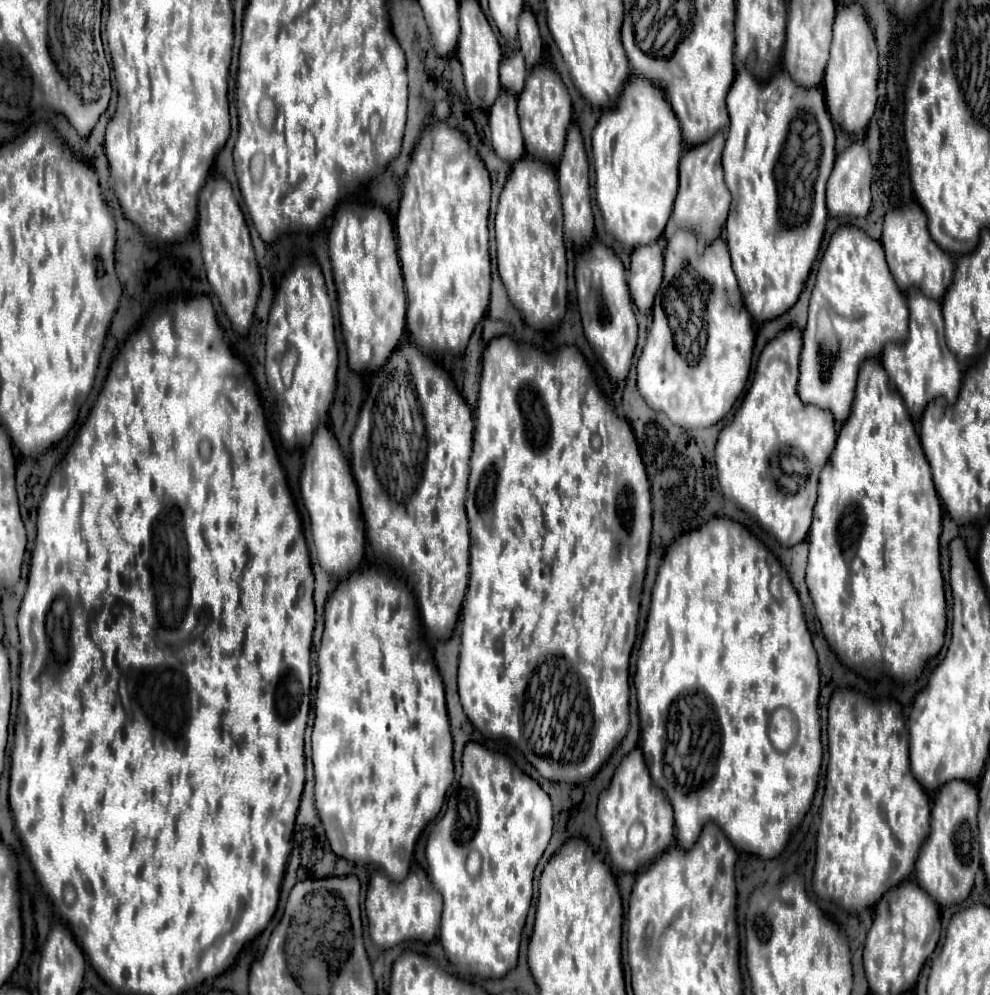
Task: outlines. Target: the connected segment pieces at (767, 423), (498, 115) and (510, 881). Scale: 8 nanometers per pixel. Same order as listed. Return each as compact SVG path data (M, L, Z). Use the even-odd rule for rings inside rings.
M796 326L782 330L766 344L748 394L736 410L734 420L720 432L716 444L718 482L724 496L754 516L760 526L782 546L796 546L808 536L814 504L818 498L818 474L828 462L828 456L836 444L832 412L806 406L796 392L796 380L800 374L800 348L802 330ZM776 450L786 450L806 460L810 472L808 482L798 488L796 494L782 492L772 478L770 458Z
M502 88L496 104L492 104L492 112L488 112L492 146L498 156L508 162L516 162L520 156L524 156L524 140L516 116L516 100L518 96L514 92Z
M468 742L464 746L464 750L462 750L462 776L458 780L458 792L450 798L448 810L442 816L442 820L430 830L428 844L426 844L428 874L430 874L430 880L432 880L434 888L444 898L444 912L442 912L442 924L440 924L440 942L442 942L442 946L446 950L448 960L452 964L456 964L462 974L470 972L470 974L482 976L482 978L502 978L502 974L506 974L508 970L512 970L516 966L520 938L522 938L522 928L526 924L526 916L528 916L528 910L530 910L530 904L532 904L532 878L534 878L534 868L536 868L538 860L542 858L542 854L544 854L544 850L546 850L546 846L550 842L550 836L552 836L552 802L550 802L550 796L540 788L540 784L532 776L528 776L526 772L522 772L510 758L492 752L492 750L484 748L482 744ZM474 850L482 858L482 868L480 868L480 874L478 876L470 876L468 870L466 870L466 860L468 860L470 852L474 852Z

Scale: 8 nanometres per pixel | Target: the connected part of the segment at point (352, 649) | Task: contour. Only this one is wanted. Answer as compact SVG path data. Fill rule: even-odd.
M362 568L360 572L342 580L336 590L330 594L324 610L324 636L318 650L318 690L316 690L316 718L312 730L312 760L314 760L314 774L316 774L316 810L322 818L326 836L332 844L332 850L338 856L344 856L350 862L360 864L376 864L380 866L390 880L400 882L408 874L408 866L412 860L414 844L424 830L424 826L440 812L444 794L452 784L452 736L450 736L450 722L446 712L446 698L444 698L444 684L436 660L426 646L422 632L420 632L420 618L416 616L416 600L412 600L412 592L408 592L408 584L404 578L396 576L396 572L388 572L382 568Z

